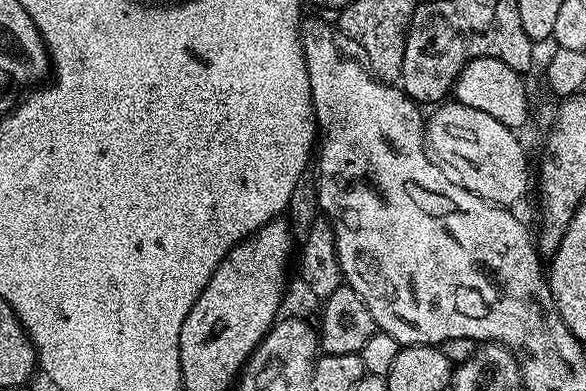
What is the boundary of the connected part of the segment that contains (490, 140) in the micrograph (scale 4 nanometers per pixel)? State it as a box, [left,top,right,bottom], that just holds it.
[424,99,528,207]

